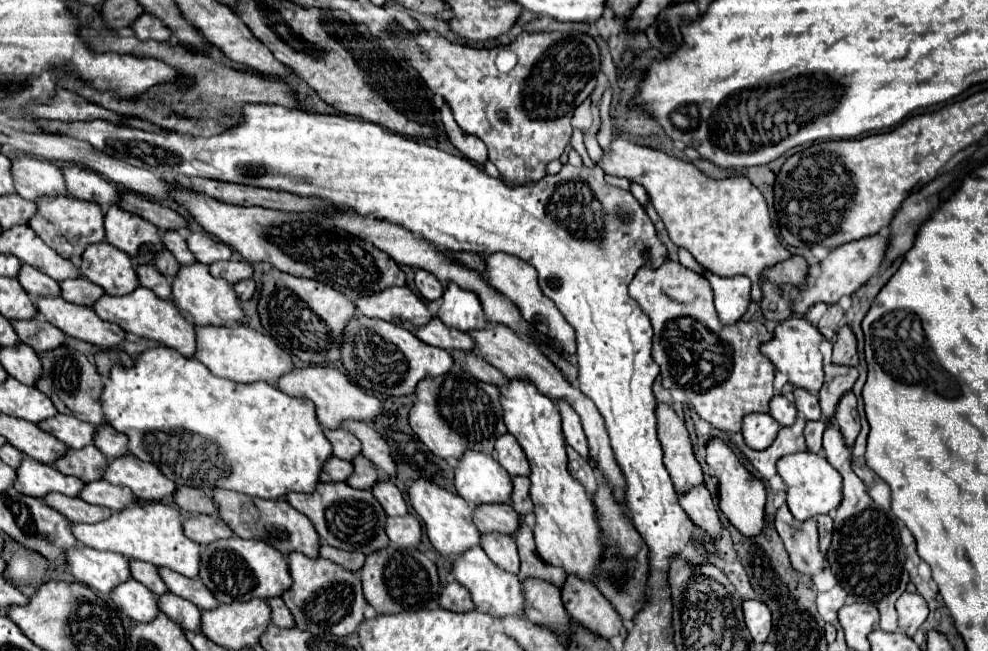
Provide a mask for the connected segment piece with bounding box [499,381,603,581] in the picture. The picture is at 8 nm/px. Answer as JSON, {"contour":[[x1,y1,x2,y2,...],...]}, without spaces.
{"contour":[[509,381,501,391,501,405,503,405,503,415,505,415,505,425,509,433,519,441,523,447,529,465,531,465,531,499,535,503,535,517,537,525,533,529,535,533,535,545,539,557,553,567,561,567,569,575,577,575,583,581,591,581,595,577,595,569,601,561,603,555,603,529,599,529,599,513,595,509,595,503,591,497,585,493,585,489,569,475,567,471,567,453,565,453,565,437,561,431,561,417,557,405,541,395,531,383,527,381]]}

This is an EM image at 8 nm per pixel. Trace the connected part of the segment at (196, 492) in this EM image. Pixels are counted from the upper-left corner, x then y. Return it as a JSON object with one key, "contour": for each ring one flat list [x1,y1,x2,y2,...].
{"contour":[[179,487,175,491,175,503,189,513,203,513,203,515,217,515,217,505,211,497,211,493,205,493,201,489,191,487]]}

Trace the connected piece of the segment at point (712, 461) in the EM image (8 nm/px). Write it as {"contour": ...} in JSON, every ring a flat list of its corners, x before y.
{"contour":[[709,439,707,441,707,457,705,457,709,469,715,473,719,485,719,509,723,515,747,537,759,533,763,529,763,509,765,509,765,485,761,479,755,479,737,459,733,449,723,439]]}

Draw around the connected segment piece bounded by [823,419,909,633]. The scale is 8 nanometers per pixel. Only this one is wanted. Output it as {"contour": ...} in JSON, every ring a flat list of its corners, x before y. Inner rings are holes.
{"contour":[[827,421,827,429,823,433,823,449,827,451,827,461,841,473,843,477,843,501,837,509,835,527,833,527,833,543,829,549,829,565,837,575,839,583,849,595,855,595,865,601,873,601,881,613,879,629,891,633,899,631,895,601,905,591,909,583,909,573,905,571,905,549,899,541,899,531,895,519,885,513,867,493,863,481,851,469,851,447,839,435,839,425]]}

